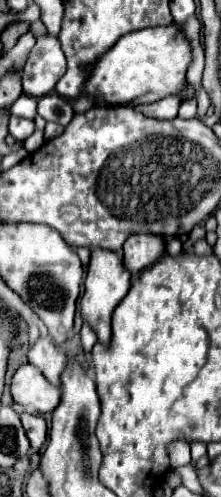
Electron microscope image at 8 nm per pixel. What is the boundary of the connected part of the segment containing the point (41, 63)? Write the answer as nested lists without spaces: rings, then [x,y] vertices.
[[[52,35],[38,37],[30,53],[28,63],[24,65],[22,89],[26,95],[44,97],[54,91],[56,79],[60,79],[66,69],[66,59],[60,49],[60,41]]]

